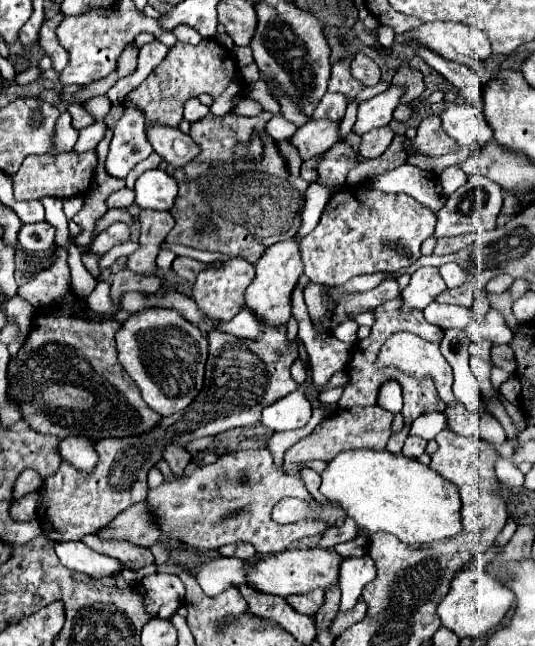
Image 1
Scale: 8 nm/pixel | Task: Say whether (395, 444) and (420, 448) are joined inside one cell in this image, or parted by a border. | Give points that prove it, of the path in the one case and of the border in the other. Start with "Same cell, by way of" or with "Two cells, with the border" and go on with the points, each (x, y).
Two cells, with the border (401, 454), (402, 449), (404, 448), (404, 443), (406, 442), (406, 439), (408, 438), (409, 434)

